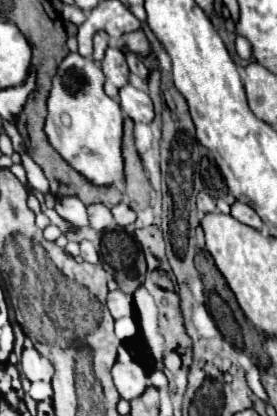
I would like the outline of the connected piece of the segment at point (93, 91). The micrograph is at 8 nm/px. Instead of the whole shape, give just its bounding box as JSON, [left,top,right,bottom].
[46,53,122,185]

